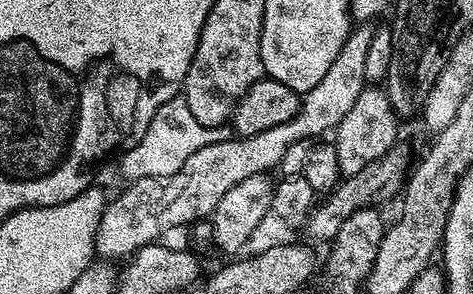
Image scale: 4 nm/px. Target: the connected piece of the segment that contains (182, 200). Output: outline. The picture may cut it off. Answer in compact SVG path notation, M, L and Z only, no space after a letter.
M357 25L350 30L347 41L343 41L343 49L339 49L339 57L331 61L331 69L327 69L323 81L319 81L315 89L304 92L301 108L291 121L263 129L263 133L203 145L203 149L191 153L191 157L183 161L183 169L179 169L179 173L168 179L147 177L132 180L122 195L114 199L112 196L106 202L95 239L96 254L105 261L124 260L140 247L158 242L164 231L181 227L184 223L193 225L212 216L227 189L235 189L235 185L239 185L239 181L247 181L247 177L272 172L272 167L273 170L280 168L287 148L295 145L295 141L313 141L324 136L324 131L336 129L343 117L351 113L355 101L359 101L359 93L363 93L367 86L367 48L371 45L373 33L374 28L369 25Z

